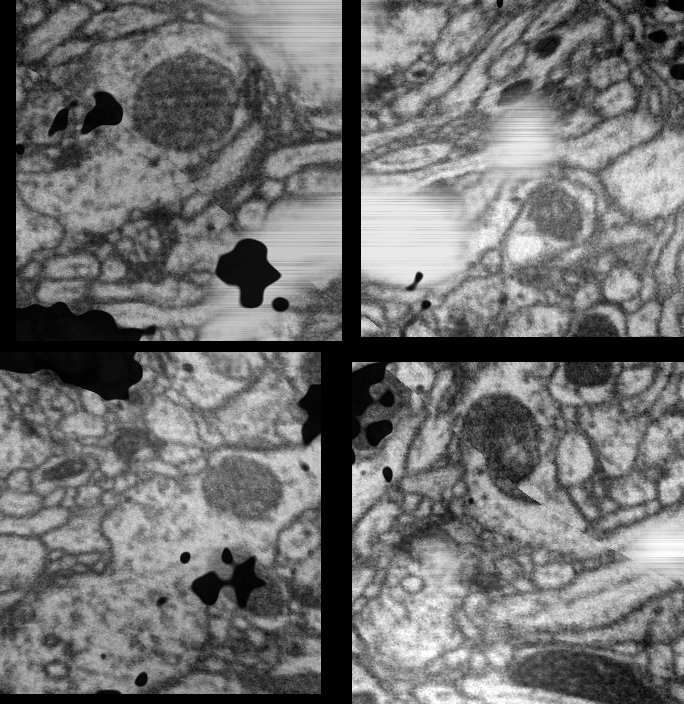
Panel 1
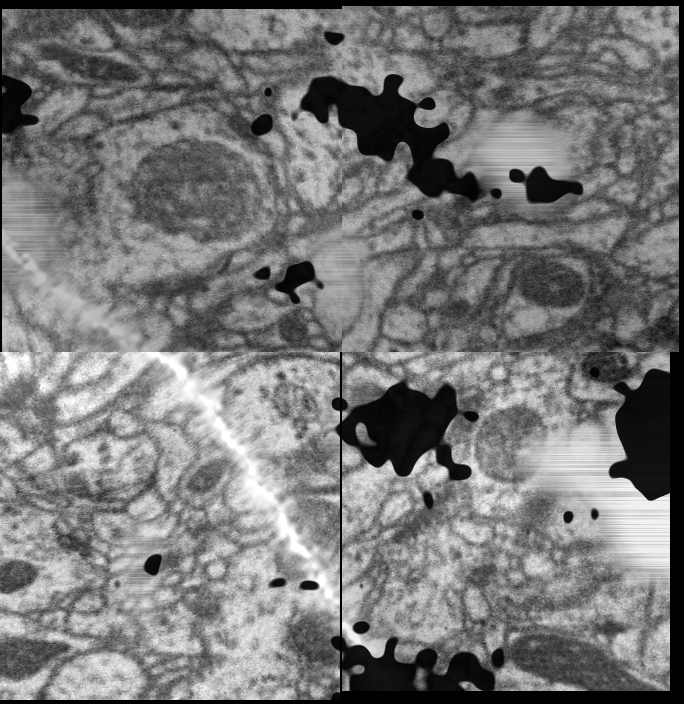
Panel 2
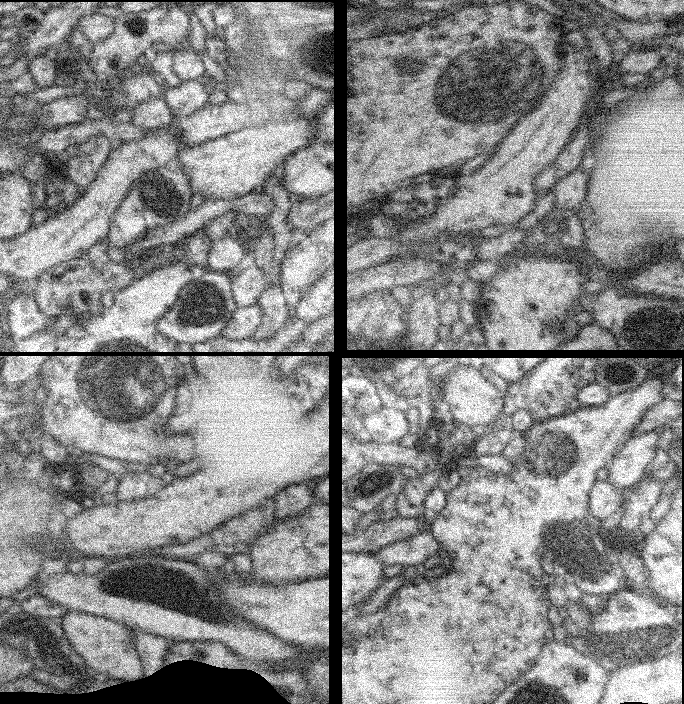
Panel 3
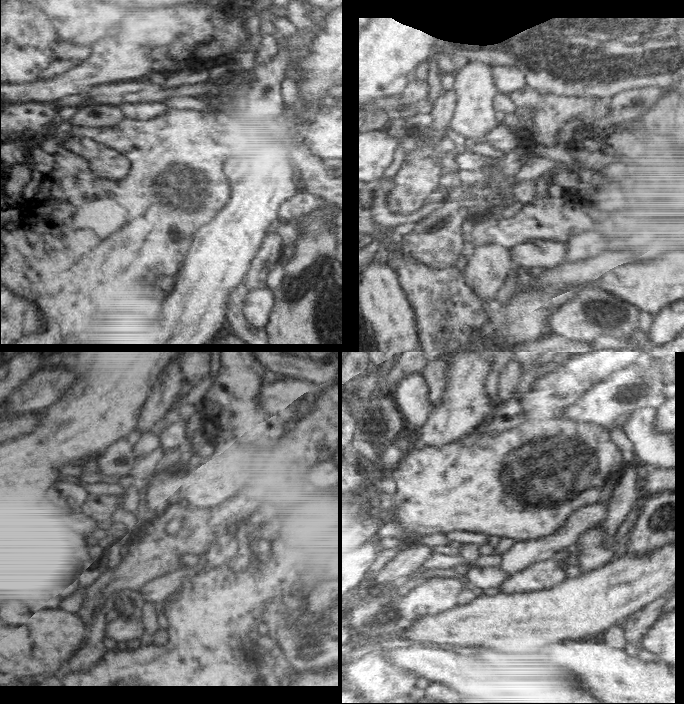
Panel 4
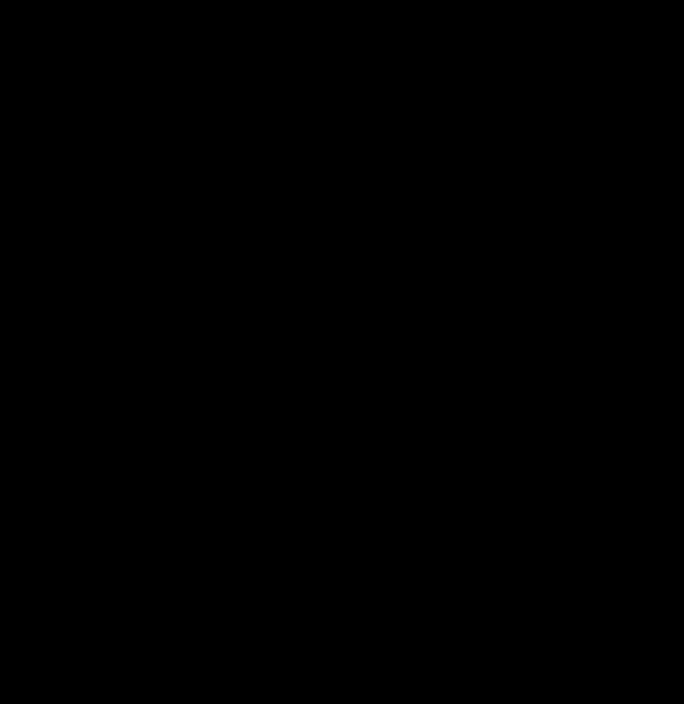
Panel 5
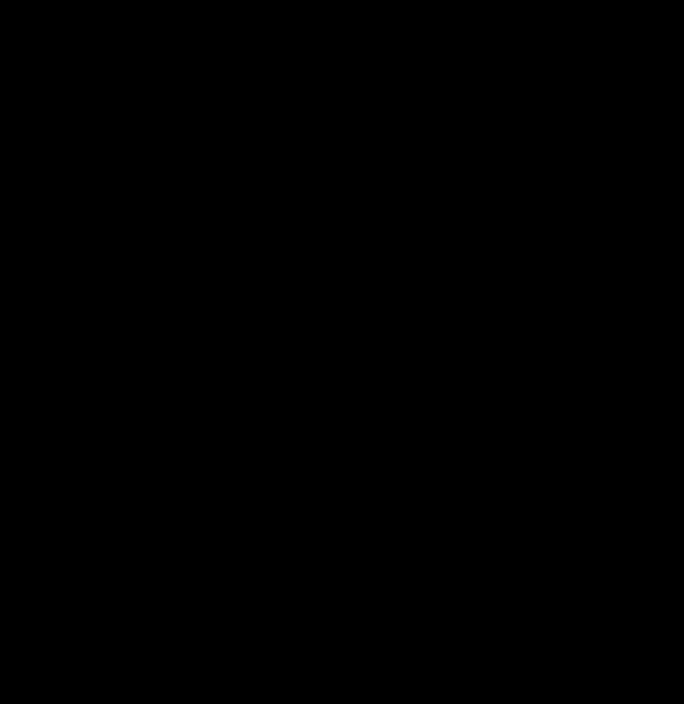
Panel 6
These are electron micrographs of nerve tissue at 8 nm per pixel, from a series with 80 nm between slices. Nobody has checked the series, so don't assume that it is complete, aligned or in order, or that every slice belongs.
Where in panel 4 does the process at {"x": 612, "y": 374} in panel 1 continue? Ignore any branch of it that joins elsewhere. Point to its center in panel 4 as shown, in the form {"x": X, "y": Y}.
{"x": 630, "y": 388}

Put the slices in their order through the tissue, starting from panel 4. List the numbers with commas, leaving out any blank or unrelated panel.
4, 3, 1, 2

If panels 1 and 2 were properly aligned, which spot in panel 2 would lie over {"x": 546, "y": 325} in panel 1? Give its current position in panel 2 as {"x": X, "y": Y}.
{"x": 546, "y": 362}

